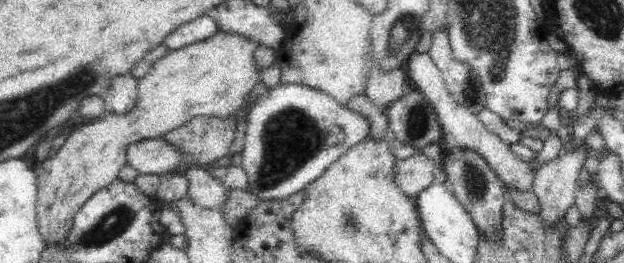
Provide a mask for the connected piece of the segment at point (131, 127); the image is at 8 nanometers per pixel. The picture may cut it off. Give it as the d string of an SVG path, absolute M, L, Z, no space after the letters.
M218 30L207 40L170 51L166 58L154 62L144 78L138 79L137 98L132 110L120 114L106 112L99 120L72 131L64 144L51 153L50 159L36 168L37 218L44 242L64 240L64 236L72 228L73 214L80 210L97 190L119 178L120 170L128 165L127 148L131 144L144 139L163 138L165 134L171 133L196 117L218 117L224 121L234 119L234 123L237 124L240 111L248 103L253 89L261 82L262 70L258 68L255 60L255 54L260 48L262 48L260 43L254 43L244 36Z

